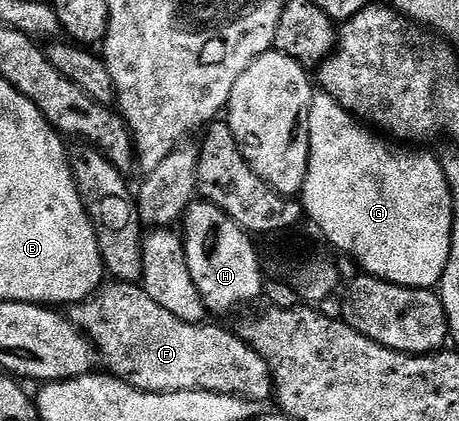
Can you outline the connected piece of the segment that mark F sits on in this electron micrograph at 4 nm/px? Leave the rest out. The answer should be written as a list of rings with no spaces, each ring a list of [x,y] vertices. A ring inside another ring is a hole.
[[[117,281],[107,282],[105,286],[101,288],[101,290],[91,295],[90,298],[85,299],[84,301],[80,301],[79,303],[73,304],[73,306],[69,308],[68,318],[70,322],[75,323],[78,326],[78,329],[84,332],[84,334],[88,338],[90,338],[91,341],[93,341],[94,348],[96,348],[99,353],[100,363],[102,367],[105,368],[105,370],[109,372],[109,374],[113,375],[115,379],[122,379],[128,385],[132,385],[133,387],[135,387],[136,389],[140,389],[141,391],[167,391],[168,393],[176,393],[177,391],[215,391],[216,393],[220,393],[221,395],[236,395],[239,399],[249,399],[251,402],[257,403],[259,405],[265,404],[265,399],[267,398],[269,400],[274,394],[274,378],[272,377],[272,373],[270,372],[270,367],[264,361],[264,357],[260,357],[260,353],[256,353],[256,349],[252,349],[247,345],[247,343],[245,343],[245,341],[243,341],[241,334],[234,332],[233,335],[232,332],[225,331],[225,329],[222,327],[210,327],[211,324],[209,322],[189,323],[188,321],[180,321],[180,317],[172,317],[172,313],[168,313],[168,309],[160,309],[160,305],[156,305],[156,301],[152,301],[152,297],[148,297],[148,293],[139,284],[119,283]]]

